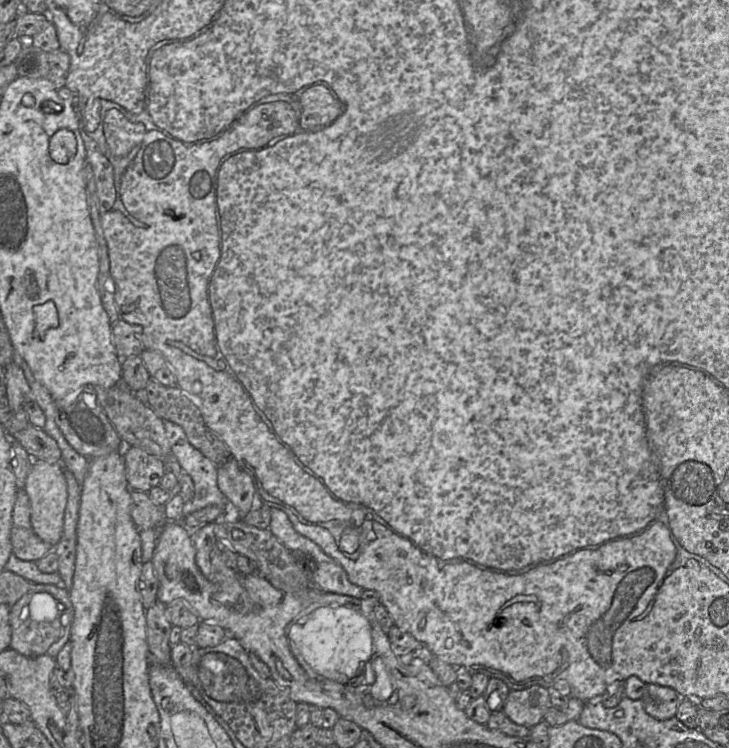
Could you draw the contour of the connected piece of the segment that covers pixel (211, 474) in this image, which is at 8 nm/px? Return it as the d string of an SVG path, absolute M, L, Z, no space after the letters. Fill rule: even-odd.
M163 420L163 424L172 453L194 485L193 498L184 503L183 517L212 505L226 507L226 512L232 511L229 500L217 484L218 467L190 444L179 425L169 420Z

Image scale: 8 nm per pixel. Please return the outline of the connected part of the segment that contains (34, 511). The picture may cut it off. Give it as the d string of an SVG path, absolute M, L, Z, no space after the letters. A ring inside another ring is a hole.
M34 461L24 486L30 501L30 520L33 531L52 547L58 544L63 533L64 511L67 505L67 482L63 470L61 463Z

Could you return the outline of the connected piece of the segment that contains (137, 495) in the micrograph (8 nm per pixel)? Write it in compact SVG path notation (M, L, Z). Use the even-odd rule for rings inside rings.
M131 491L131 517L139 531L164 526L163 506L151 501L146 492Z

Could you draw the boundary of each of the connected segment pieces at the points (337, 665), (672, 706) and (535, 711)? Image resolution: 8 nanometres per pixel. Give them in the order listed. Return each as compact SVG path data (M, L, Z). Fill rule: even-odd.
M323 606L309 616L298 615L287 627L287 636L294 655L301 656L318 677L344 685L354 686L351 678L373 655L369 620L346 606Z
M646 683L641 698L645 711L658 720L674 717L682 699L683 697L670 687L649 683Z
M535 684L523 690L510 690L502 711L514 723L531 728L543 721L550 706L548 688Z

